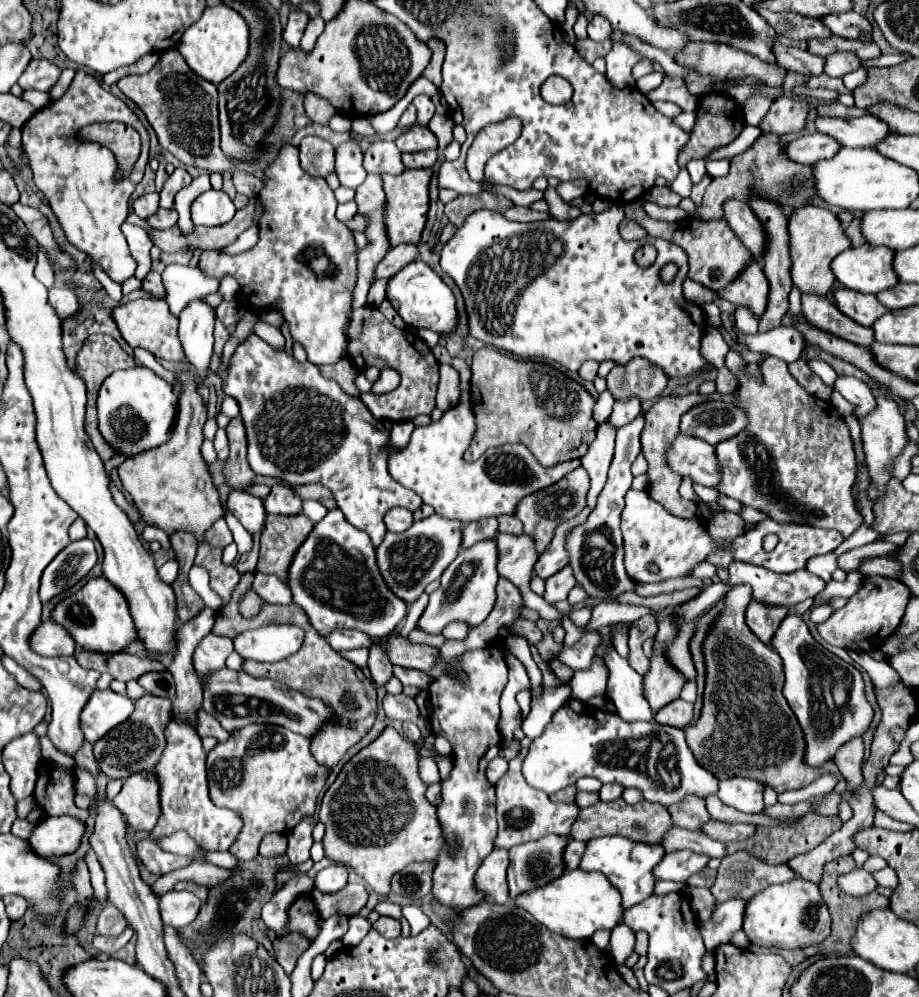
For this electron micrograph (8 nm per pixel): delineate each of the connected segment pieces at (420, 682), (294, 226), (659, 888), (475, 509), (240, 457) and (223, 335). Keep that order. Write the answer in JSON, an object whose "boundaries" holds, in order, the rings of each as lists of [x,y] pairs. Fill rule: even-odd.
{"boundaries":[[[[394,666],[394,676],[400,678],[404,686],[416,686],[416,688],[422,688],[422,690],[426,690],[430,686],[430,682],[432,682],[430,674],[410,670],[410,668],[400,668],[400,666]]],[[[284,144],[284,146],[280,148],[280,154],[276,156],[276,160],[264,170],[264,176],[266,176],[266,180],[264,180],[264,186],[262,186],[262,190],[260,190],[260,200],[262,200],[264,212],[262,212],[260,224],[258,224],[258,226],[260,226],[260,240],[258,240],[258,244],[256,244],[254,248],[250,248],[250,250],[246,250],[246,252],[240,252],[240,254],[234,254],[234,256],[224,254],[222,250],[202,250],[198,268],[202,270],[204,276],[216,278],[216,280],[222,280],[224,276],[232,276],[232,278],[240,284],[240,296],[246,298],[246,302],[248,302],[248,306],[250,306],[252,310],[268,310],[268,308],[270,308],[270,310],[278,310],[278,312],[284,316],[284,320],[288,322],[292,340],[298,342],[298,344],[302,344],[302,348],[306,350],[308,360],[310,360],[312,364],[334,364],[334,362],[338,362],[338,360],[342,358],[342,350],[344,350],[344,346],[346,346],[344,326],[348,324],[350,314],[352,314],[352,286],[356,286],[356,250],[358,250],[358,246],[356,246],[356,242],[354,242],[354,238],[352,238],[352,230],[350,230],[344,222],[340,224],[340,220],[336,218],[336,204],[338,204],[338,202],[336,202],[336,198],[334,198],[334,192],[330,190],[330,186],[326,184],[324,178],[308,176],[308,174],[300,168],[298,148],[296,148],[294,144]],[[314,256],[326,256],[326,258],[330,260],[330,264],[334,264],[334,266],[338,266],[338,268],[332,268],[330,274],[320,274],[320,276],[314,274],[314,270],[310,268],[310,258],[314,258]]],[[[657,881],[653,894],[663,896],[670,892],[680,892],[684,888],[683,883],[673,881]]],[[[456,404],[438,422],[414,428],[408,446],[390,456],[390,476],[404,488],[414,490],[424,504],[430,504],[436,510],[436,514],[466,524],[488,516],[514,514],[522,498],[556,484],[580,466],[580,460],[568,460],[560,466],[544,468],[524,444],[488,448],[478,460],[468,464],[464,452],[468,450],[474,432],[476,420],[470,404]]],[[[240,416],[232,418],[226,432],[230,438],[230,456],[224,474],[228,478],[228,484],[232,484],[236,490],[244,490],[252,484],[254,472],[246,462],[246,428],[242,418]]],[[[218,320],[214,322],[214,338],[216,338],[216,344],[214,344],[214,352],[216,354],[222,354],[222,348],[226,344],[226,340],[230,338],[230,332],[224,328],[224,324],[220,324]]]]}

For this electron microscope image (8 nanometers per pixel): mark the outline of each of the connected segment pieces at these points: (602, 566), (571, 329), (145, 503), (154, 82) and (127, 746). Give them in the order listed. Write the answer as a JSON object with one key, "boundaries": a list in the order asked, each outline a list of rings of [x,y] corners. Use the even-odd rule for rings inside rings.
{"boundaries":[[[[640,412],[628,426],[622,426],[616,432],[616,454],[608,470],[608,482],[598,498],[596,508],[590,512],[588,520],[582,526],[576,526],[568,534],[568,554],[570,566],[578,584],[596,600],[612,600],[622,592],[634,592],[636,582],[628,578],[624,568],[624,546],[620,534],[620,512],[624,508],[624,494],[632,484],[630,466],[640,454],[640,432],[644,428],[644,412]]],[[[614,204],[610,210],[606,212],[592,212],[592,214],[582,214],[580,218],[576,220],[570,220],[570,222],[560,222],[560,220],[544,220],[544,222],[534,222],[534,224],[520,224],[520,222],[512,222],[512,220],[506,220],[502,212],[498,210],[476,210],[472,212],[462,226],[456,228],[454,236],[450,238],[450,242],[442,248],[442,258],[440,258],[440,266],[442,270],[458,284],[464,300],[466,300],[466,310],[468,310],[468,316],[470,316],[470,334],[478,340],[482,340],[484,344],[490,344],[494,348],[500,348],[500,350],[506,350],[518,358],[524,358],[524,360],[542,360],[542,362],[548,362],[548,364],[554,364],[566,372],[576,372],[580,368],[582,362],[586,360],[598,360],[598,362],[604,362],[604,360],[614,360],[616,364],[626,364],[630,362],[632,358],[636,356],[642,356],[642,358],[648,358],[650,362],[654,362],[656,366],[660,366],[668,376],[686,376],[690,372],[696,372],[700,368],[704,368],[706,360],[702,358],[700,354],[700,340],[702,340],[702,334],[704,334],[704,328],[706,327],[706,321],[702,309],[695,305],[689,304],[684,300],[682,291],[682,282],[688,274],[688,256],[684,254],[684,250],[672,242],[664,242],[662,238],[642,238],[642,240],[636,240],[636,242],[626,242],[620,238],[618,234],[618,226],[622,222],[622,214],[624,214],[624,208],[620,204]],[[644,244],[652,244],[656,250],[658,250],[658,258],[656,262],[650,266],[650,268],[640,268],[636,262],[634,262],[634,252],[644,246]],[[674,262],[678,266],[678,272],[672,280],[672,284],[664,284],[662,278],[660,278],[660,270]],[[562,340],[572,340],[574,344],[578,346],[562,346]],[[618,340],[622,340],[620,346],[614,346]]],[[[190,370],[178,372],[176,378],[182,384],[182,392],[180,392],[178,418],[176,418],[170,442],[124,460],[118,466],[118,474],[120,474],[124,490],[132,496],[136,508],[140,510],[144,524],[162,528],[168,534],[186,530],[196,536],[198,540],[196,564],[204,566],[210,572],[210,588],[222,598],[222,604],[225,607],[230,602],[232,590],[240,582],[240,574],[234,566],[226,566],[222,562],[222,548],[212,548],[204,542],[204,532],[212,526],[212,522],[224,518],[224,508],[222,508],[218,490],[208,472],[208,464],[204,462],[202,452],[200,452],[202,442],[204,442],[202,428],[206,422],[206,404],[196,390],[198,386]]],[[[176,48],[164,52],[150,72],[140,76],[124,76],[118,82],[118,88],[146,114],[150,126],[158,134],[160,146],[176,156],[184,166],[194,166],[208,172],[232,170],[220,150],[216,86],[194,74]]],[[[146,694],[144,698],[134,700],[132,716],[120,726],[112,728],[104,738],[94,744],[94,756],[100,770],[108,778],[126,780],[134,772],[154,768],[164,750],[164,726],[168,726],[168,718],[172,718],[172,704],[168,698]]]]}

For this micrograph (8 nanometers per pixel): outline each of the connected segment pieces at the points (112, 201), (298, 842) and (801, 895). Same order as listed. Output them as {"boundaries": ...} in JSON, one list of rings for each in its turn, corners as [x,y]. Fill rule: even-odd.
{"boundaries":[[[[80,68],[76,70],[76,76],[64,96],[52,106],[38,110],[22,126],[22,148],[28,154],[34,182],[48,198],[48,204],[56,214],[68,242],[82,252],[92,252],[92,258],[114,282],[122,284],[124,280],[132,278],[136,272],[136,260],[128,250],[128,242],[120,230],[120,224],[128,216],[130,194],[144,176],[150,148],[148,132],[134,110],[104,90],[92,74],[86,74],[86,70]],[[94,122],[122,122],[132,124],[138,130],[142,138],[142,152],[128,176],[116,180],[118,162],[106,146],[78,140],[78,132]]],[[[304,818],[290,834],[288,834],[288,850],[286,856],[290,860],[290,866],[298,866],[310,858],[310,846],[312,846],[312,828],[314,818]]],[[[794,878],[792,882],[770,886],[760,894],[756,894],[752,900],[748,900],[742,930],[756,946],[804,948],[810,944],[824,942],[830,934],[830,924],[832,924],[832,918],[830,918],[828,906],[820,896],[818,884],[802,878]]]]}

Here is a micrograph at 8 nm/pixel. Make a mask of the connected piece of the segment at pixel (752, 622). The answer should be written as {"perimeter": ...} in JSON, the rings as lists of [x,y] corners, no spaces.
{"perimeter":[[[752,600],[746,610],[746,624],[766,646],[772,646],[772,634],[778,630],[780,622],[786,616],[788,616],[788,610],[784,606],[772,608],[772,606],[764,606]]]}

